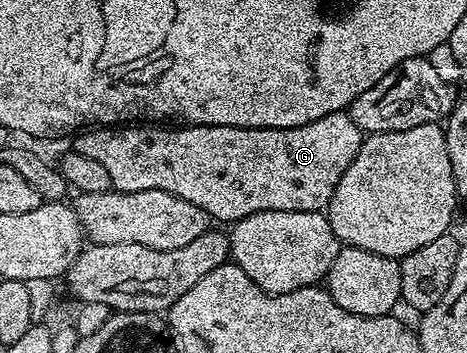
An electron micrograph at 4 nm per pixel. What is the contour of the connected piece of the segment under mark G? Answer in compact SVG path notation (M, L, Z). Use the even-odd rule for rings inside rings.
M343 111L324 115L324 119L316 119L316 123L304 123L304 127L287 129L245 129L231 125L187 124L181 127L163 127L158 123L90 127L73 138L72 149L95 163L101 163L108 170L108 179L112 179L114 191L168 191L168 195L176 195L180 199L188 199L188 203L196 203L196 207L204 210L215 222L235 223L254 212L325 210L336 191L336 183L340 183L340 175L344 175L352 159L356 159L363 140L362 129L356 127L349 112Z

